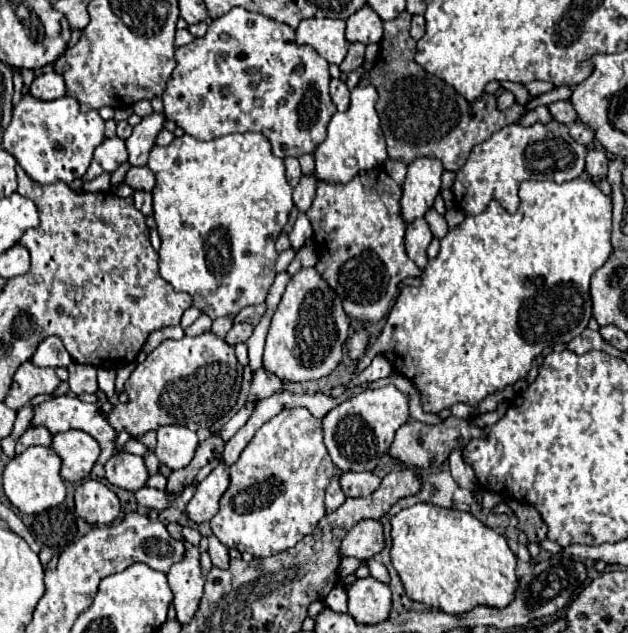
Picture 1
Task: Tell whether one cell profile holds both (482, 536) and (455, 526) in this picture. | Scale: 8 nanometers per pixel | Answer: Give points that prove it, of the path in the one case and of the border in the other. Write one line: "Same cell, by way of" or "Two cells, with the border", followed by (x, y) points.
Same cell, by way of (478, 538)

